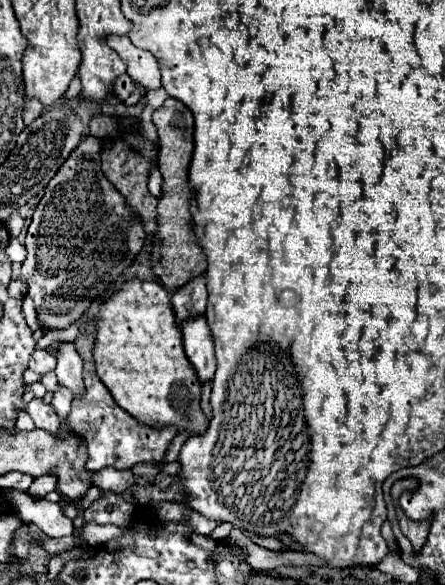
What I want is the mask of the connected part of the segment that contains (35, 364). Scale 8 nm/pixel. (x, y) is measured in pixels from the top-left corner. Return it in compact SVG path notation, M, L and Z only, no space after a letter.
M34 347L34 355L30 357L30 369L36 373L48 373L54 369L54 355L46 349Z

